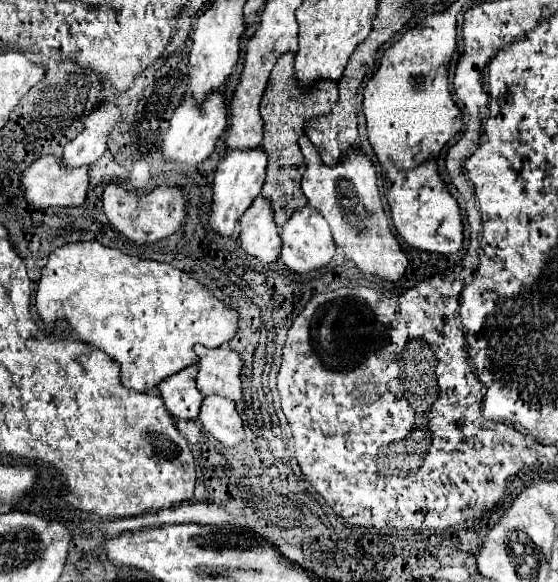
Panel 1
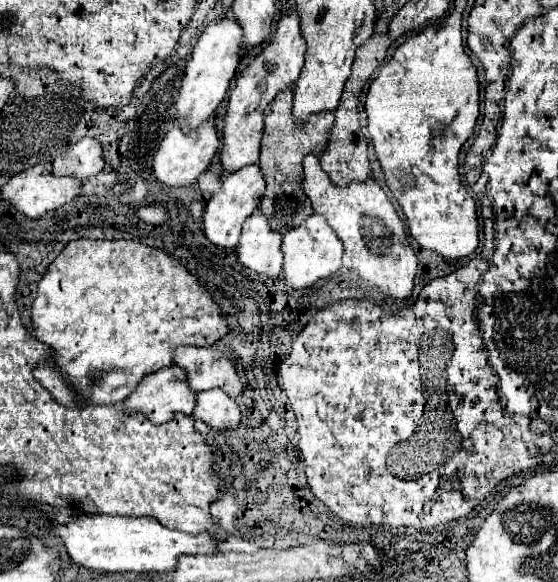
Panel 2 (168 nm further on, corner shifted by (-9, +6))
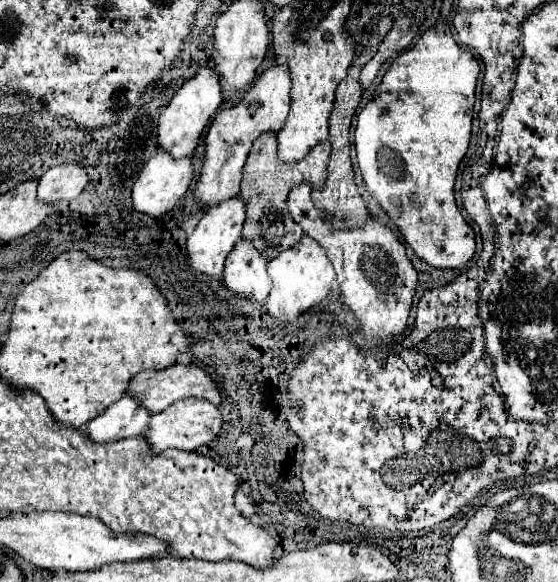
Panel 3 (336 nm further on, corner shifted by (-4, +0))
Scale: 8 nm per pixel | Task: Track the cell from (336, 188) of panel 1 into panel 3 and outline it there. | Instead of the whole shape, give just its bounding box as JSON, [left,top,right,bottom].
[287,182,417,338]

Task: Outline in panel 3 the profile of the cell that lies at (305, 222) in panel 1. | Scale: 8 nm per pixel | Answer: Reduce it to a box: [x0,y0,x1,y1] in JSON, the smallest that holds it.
[265,236,335,320]

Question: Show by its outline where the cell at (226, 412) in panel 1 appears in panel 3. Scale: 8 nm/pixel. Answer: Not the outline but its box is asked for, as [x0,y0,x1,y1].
[145,398,223,452]

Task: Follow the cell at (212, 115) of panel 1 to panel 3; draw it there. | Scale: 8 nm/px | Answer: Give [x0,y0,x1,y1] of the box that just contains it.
[133,150,193,218]

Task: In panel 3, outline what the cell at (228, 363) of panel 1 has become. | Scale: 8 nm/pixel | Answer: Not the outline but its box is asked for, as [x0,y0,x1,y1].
[127,364,221,414]

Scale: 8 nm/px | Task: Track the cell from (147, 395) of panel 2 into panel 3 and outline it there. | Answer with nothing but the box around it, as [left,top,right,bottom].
[87,396,151,442]

